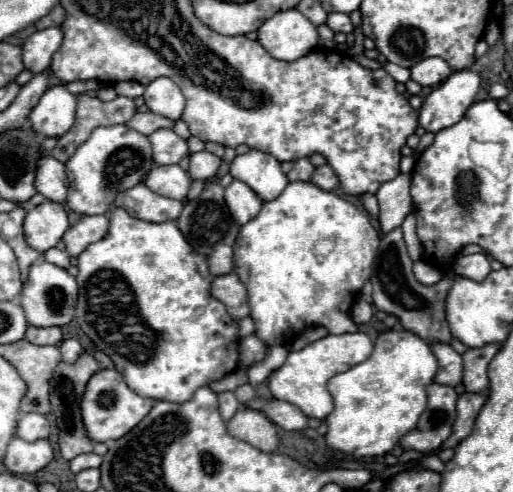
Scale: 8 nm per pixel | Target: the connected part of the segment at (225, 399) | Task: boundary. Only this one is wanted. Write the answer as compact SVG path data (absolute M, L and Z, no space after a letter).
M221 392L219 394L219 412L221 412L221 418L227 422L237 410L239 410L239 402L237 402L237 398L235 398L235 394L233 392Z

